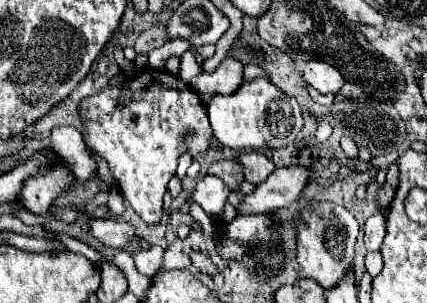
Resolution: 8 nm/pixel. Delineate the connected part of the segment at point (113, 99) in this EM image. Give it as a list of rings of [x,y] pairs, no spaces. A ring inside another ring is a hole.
[[[146,69],[124,87],[104,87],[94,97],[84,99],[80,105],[80,115],[82,115],[82,121],[86,123],[84,141],[88,149],[108,161],[112,175],[116,177],[118,185],[122,185],[122,197],[132,205],[132,209],[148,225],[160,223],[162,197],[168,189],[168,181],[176,175],[178,157],[184,151],[190,151],[190,155],[196,159],[200,153],[208,149],[212,127],[208,123],[206,109],[200,103],[198,95],[188,85],[184,85],[182,79],[172,74]]]

